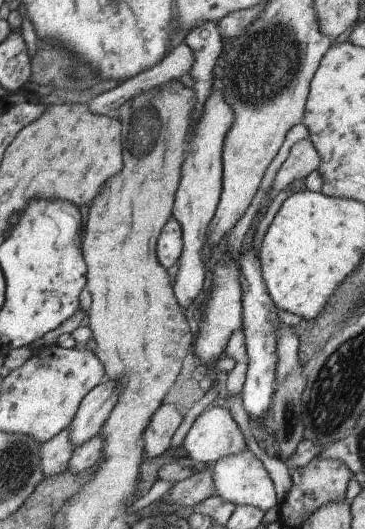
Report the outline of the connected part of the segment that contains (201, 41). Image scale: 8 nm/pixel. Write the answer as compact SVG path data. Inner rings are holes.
M208 20L190 28L186 33L186 43L194 54L190 75L194 77L192 89L196 93L196 111L194 111L194 119L196 119L200 115L200 105L210 91L214 79L212 70L221 51L217 22Z

